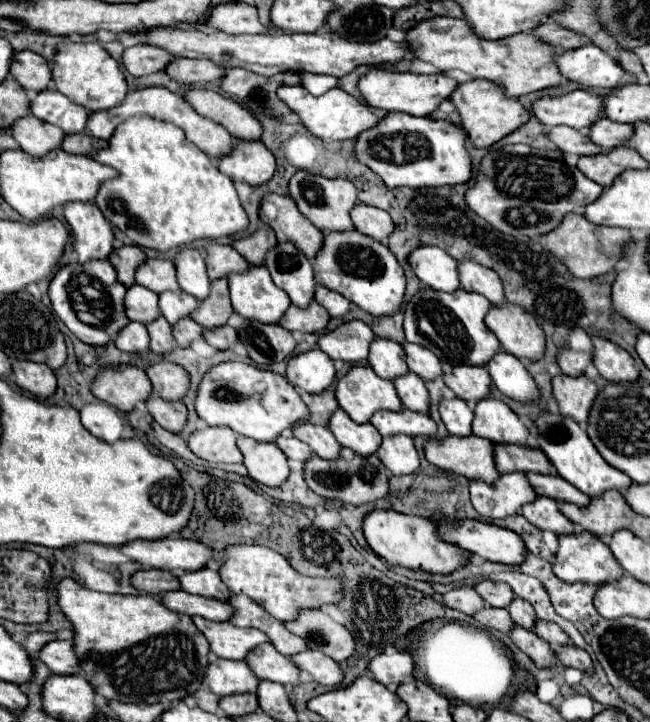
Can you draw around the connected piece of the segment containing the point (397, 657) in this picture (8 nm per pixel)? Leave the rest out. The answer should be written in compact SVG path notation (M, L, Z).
M407 652L377 654L369 660L369 672L373 678L385 686L397 686L413 672L413 658Z

